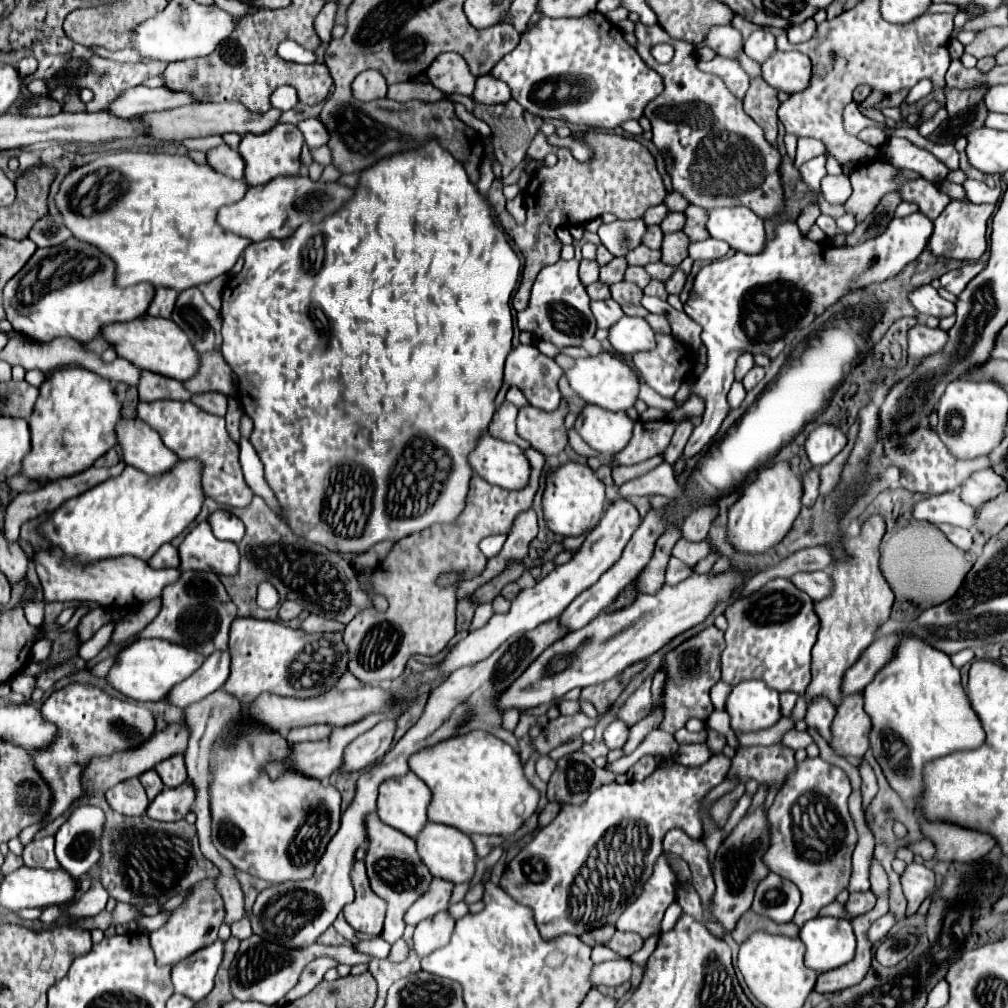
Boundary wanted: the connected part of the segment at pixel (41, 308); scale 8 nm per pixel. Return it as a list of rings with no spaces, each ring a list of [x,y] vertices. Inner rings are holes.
[[[70,238],[64,244],[60,244],[60,258],[54,248],[38,248],[34,252],[34,256],[26,262],[26,266],[6,284],[4,310],[16,332],[22,332],[24,336],[34,338],[38,342],[50,342],[54,338],[64,338],[64,336],[80,342],[90,342],[98,336],[104,324],[130,322],[134,318],[144,316],[146,308],[150,306],[150,300],[154,298],[154,292],[156,288],[146,282],[130,288],[118,288],[114,284],[114,262],[110,260],[110,256],[106,256],[92,244]],[[50,262],[58,262],[60,268],[56,270]]]

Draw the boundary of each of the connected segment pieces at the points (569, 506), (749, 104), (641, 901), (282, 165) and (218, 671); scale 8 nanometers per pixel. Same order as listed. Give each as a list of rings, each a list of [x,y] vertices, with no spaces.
[[[566,462],[564,466],[548,474],[548,486],[544,492],[544,520],[548,528],[560,536],[582,536],[594,530],[604,514],[604,484],[596,478],[590,466]]]
[[[754,78],[744,98],[744,110],[748,116],[754,116],[758,126],[762,126],[766,140],[772,146],[776,146],[778,136],[778,114],[776,114],[778,106],[780,106],[778,90],[766,84],[762,78]]]
[[[662,854],[656,864],[642,896],[622,912],[616,928],[622,932],[636,932],[644,940],[660,934],[660,922],[666,908],[676,900],[676,874],[668,864],[668,856]]]
[[[276,124],[270,132],[264,134],[246,134],[242,136],[242,142],[238,146],[238,152],[242,154],[246,162],[246,172],[244,178],[250,186],[260,186],[270,182],[274,176],[294,176],[298,174],[298,156],[302,150],[304,138],[298,126],[294,124]]]
[[[214,652],[204,660],[202,668],[198,668],[194,676],[182,680],[182,684],[178,684],[178,688],[174,688],[170,696],[166,696],[166,702],[184,710],[188,704],[198,702],[212,694],[214,690],[222,688],[224,682],[228,680],[228,674],[230,674],[230,654]]]

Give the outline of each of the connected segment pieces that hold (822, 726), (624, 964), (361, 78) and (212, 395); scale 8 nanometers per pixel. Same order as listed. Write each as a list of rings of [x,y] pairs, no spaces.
[[[816,698],[812,704],[808,704],[808,714],[804,722],[808,728],[816,730],[826,742],[830,742],[830,724],[836,716],[836,708],[826,700],[826,698]]]
[[[614,960],[614,962],[602,962],[596,964],[590,972],[592,986],[620,986],[622,982],[630,980],[632,962],[630,960]]]
[[[376,70],[361,72],[351,84],[352,95],[360,102],[372,102],[386,96],[386,80]]]
[[[204,392],[204,394],[192,396],[190,402],[194,402],[204,412],[210,412],[210,414],[216,414],[216,416],[226,414],[226,396],[220,394],[220,392]]]

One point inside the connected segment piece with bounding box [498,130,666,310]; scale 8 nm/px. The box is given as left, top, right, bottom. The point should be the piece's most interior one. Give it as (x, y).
(621, 178)

